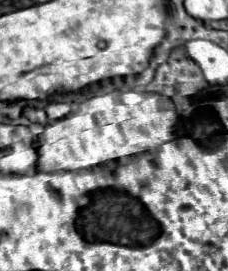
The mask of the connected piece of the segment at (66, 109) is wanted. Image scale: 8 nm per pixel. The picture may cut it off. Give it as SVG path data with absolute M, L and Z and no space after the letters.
M49 103L49 105L45 107L45 113L47 113L47 117L49 117L51 121L63 119L63 117L67 117L71 111L73 111L73 109L71 109L69 103Z

